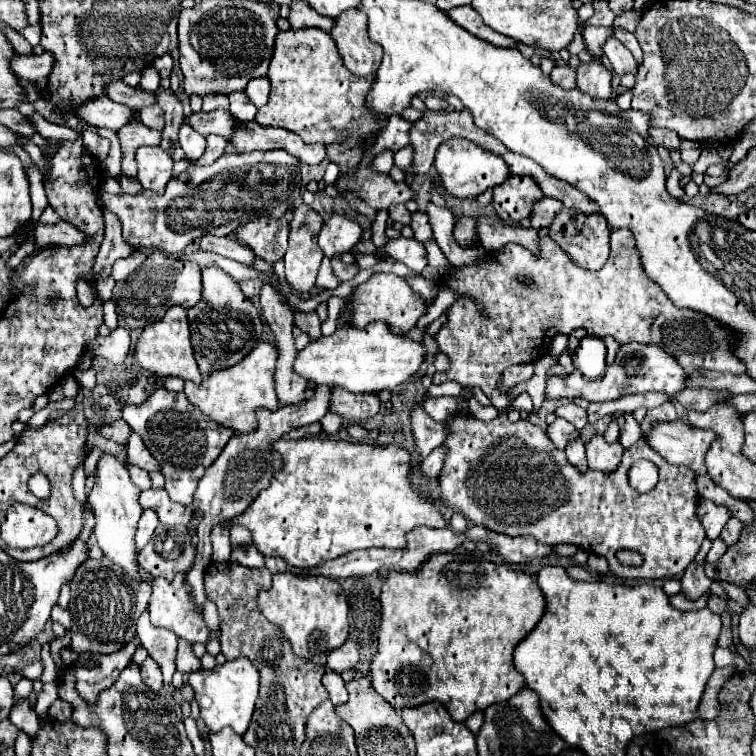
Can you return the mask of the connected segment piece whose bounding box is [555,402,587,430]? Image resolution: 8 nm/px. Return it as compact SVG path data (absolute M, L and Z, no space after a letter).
M569 402L569 404L563 404L555 410L555 414L558 417L565 418L567 422L571 422L577 430L581 430L585 424L587 424L587 412L583 408L579 408L577 404Z

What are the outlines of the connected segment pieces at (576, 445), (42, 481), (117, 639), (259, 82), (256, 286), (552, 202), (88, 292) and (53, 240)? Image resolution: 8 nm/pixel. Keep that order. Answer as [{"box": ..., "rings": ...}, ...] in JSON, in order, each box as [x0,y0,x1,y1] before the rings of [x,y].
[{"box":[565,438,587,470],"rings":[[[581,438],[577,440],[571,440],[565,448],[565,454],[567,454],[567,460],[579,468],[579,470],[587,470],[587,458],[585,458],[585,444]]]},{"box":[29,474,51,498],"rings":[[[35,474],[35,476],[31,476],[29,490],[31,490],[37,498],[47,498],[47,494],[51,494],[51,484],[47,482],[47,476],[45,476],[45,474]]]},{"box":[69,560,151,654],"rings":[[[91,560],[83,564],[71,582],[69,612],[73,618],[69,650],[111,654],[135,638],[135,622],[147,610],[151,584],[129,578],[111,560]]]},{"box":[247,78,271,108],"rings":[[[253,78],[249,84],[247,84],[247,96],[249,100],[259,108],[259,106],[265,106],[267,104],[267,98],[269,98],[269,92],[271,92],[271,82],[269,78]]]},{"box":[239,280,263,298],"rings":[[[243,280],[239,286],[241,286],[241,292],[247,298],[255,298],[255,296],[259,296],[259,290],[261,290],[263,282],[261,280]]]},{"box":[531,198,563,230],"rings":[[[543,198],[543,200],[535,202],[533,216],[531,216],[531,226],[535,230],[549,228],[553,218],[559,214],[559,208],[563,208],[563,204],[559,200],[555,200],[555,198]]]},{"box":[77,278,97,308],"rings":[[[79,278],[77,280],[77,300],[81,302],[81,306],[85,306],[85,308],[91,306],[95,302],[95,298],[97,298],[95,286],[91,282],[87,282],[85,278]]]},{"box":[35,206,87,246],"rings":[[[47,206],[45,212],[41,214],[39,222],[35,224],[35,238],[37,238],[37,246],[45,246],[45,244],[79,246],[79,244],[85,244],[87,234],[77,230],[73,224],[63,222],[55,214],[55,210],[51,210],[51,206]]]}]

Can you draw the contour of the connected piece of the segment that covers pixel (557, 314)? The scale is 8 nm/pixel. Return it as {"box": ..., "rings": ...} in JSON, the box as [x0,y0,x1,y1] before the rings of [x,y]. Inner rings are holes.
{"box":[433,230,745,408],"rings":[[[613,230],[611,232],[611,254],[607,264],[597,272],[581,270],[571,262],[567,254],[547,236],[541,240],[541,254],[535,256],[529,250],[509,244],[505,250],[489,254],[487,260],[483,260],[479,266],[467,266],[467,268],[455,268],[447,280],[443,280],[449,288],[469,294],[471,298],[457,300],[447,310],[447,324],[437,332],[439,348],[447,354],[451,368],[443,374],[433,376],[433,384],[441,384],[445,380],[455,380],[463,388],[477,386],[481,388],[493,402],[495,408],[507,408],[509,406],[509,394],[497,390],[497,380],[501,372],[515,364],[527,364],[535,362],[537,358],[545,356],[549,352],[551,340],[557,334],[571,334],[577,328],[585,328],[591,336],[605,338],[613,336],[619,344],[639,342],[639,344],[653,344],[663,348],[667,354],[675,356],[679,366],[685,370],[687,376],[699,372],[699,370],[715,370],[715,372],[729,372],[729,374],[745,374],[743,362],[735,358],[735,334],[727,330],[721,322],[715,322],[713,318],[707,318],[705,314],[699,314],[689,308],[677,308],[667,294],[651,280],[647,278],[641,262],[639,262],[639,250],[635,246],[635,238],[629,230]],[[527,274],[533,278],[533,286],[521,286],[517,282],[517,276]]]}

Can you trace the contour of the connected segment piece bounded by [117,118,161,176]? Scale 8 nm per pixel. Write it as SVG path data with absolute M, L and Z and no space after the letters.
M135 118L135 122L129 122L127 126L123 126L123 130L119 130L117 136L121 142L121 150L123 150L121 172L125 176L137 174L137 162L133 162L133 158L135 158L135 150L139 146L157 146L161 142L161 132L149 130L147 126L143 126L143 122L139 122L139 118Z

